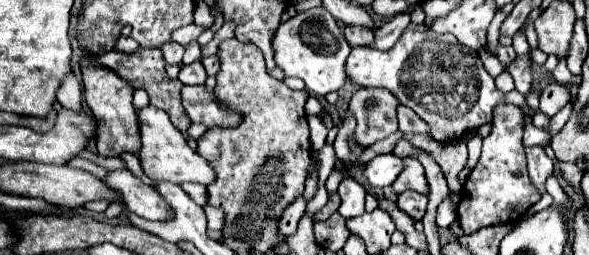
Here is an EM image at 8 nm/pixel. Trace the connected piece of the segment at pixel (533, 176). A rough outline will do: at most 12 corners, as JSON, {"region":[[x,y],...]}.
{"region":[[542,145],[526,147],[530,181],[544,193],[554,163]]}

